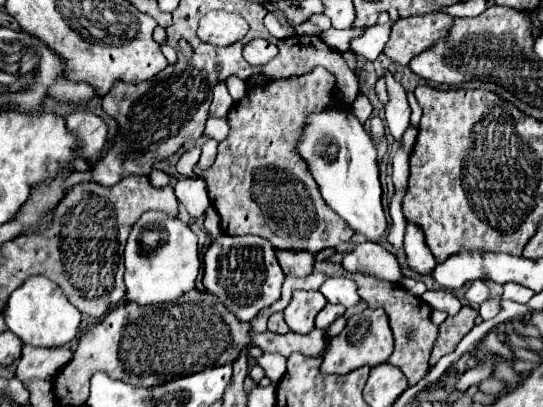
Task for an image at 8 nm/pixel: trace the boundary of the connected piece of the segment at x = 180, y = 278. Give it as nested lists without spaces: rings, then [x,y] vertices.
[[[147,211],[135,223],[127,239],[125,269],[127,301],[135,301],[139,305],[159,305],[163,301],[175,301],[183,293],[195,289],[195,279],[201,269],[197,235],[177,217],[167,217],[161,211]]]

